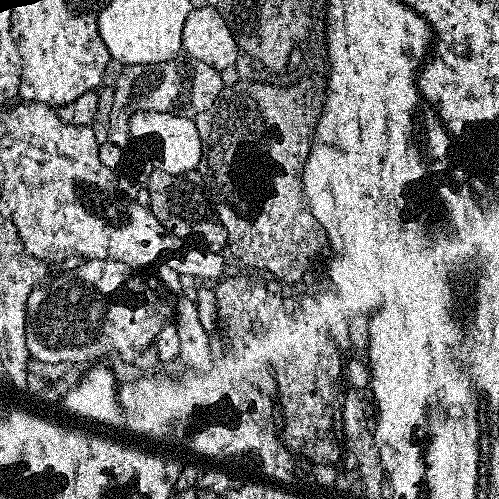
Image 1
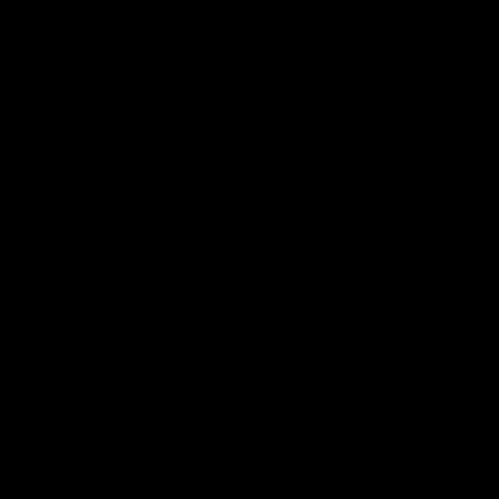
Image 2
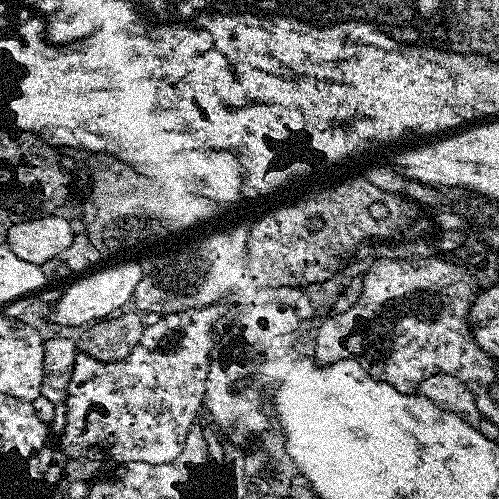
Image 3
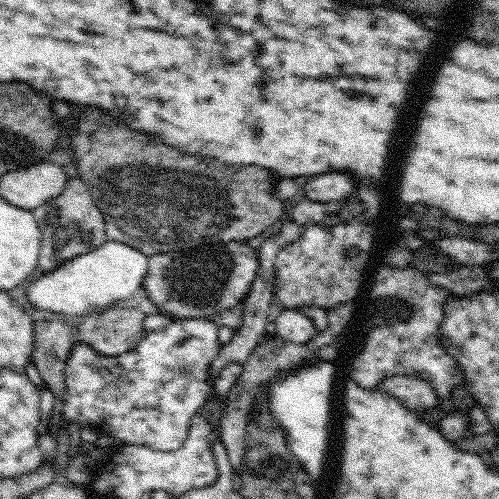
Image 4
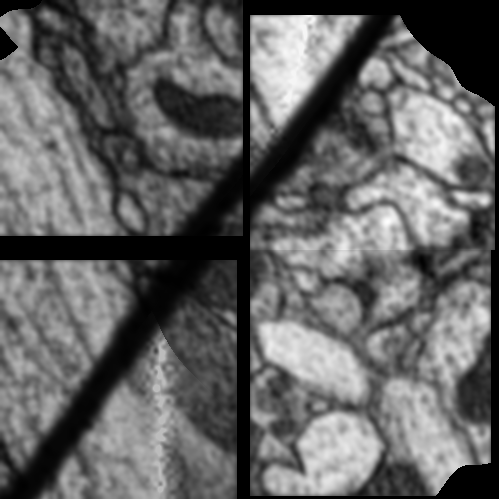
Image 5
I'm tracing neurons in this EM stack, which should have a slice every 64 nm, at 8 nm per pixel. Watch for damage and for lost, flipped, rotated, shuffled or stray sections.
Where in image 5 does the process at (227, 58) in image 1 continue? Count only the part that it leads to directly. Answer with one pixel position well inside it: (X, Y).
(297, 490)

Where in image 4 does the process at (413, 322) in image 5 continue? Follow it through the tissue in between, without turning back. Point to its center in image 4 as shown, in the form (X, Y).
(47, 398)

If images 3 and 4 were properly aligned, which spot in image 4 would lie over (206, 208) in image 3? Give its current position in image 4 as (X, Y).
(215, 171)

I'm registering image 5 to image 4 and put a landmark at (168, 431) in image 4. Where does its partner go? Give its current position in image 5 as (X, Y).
(384, 222)

